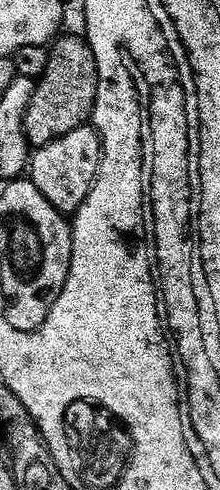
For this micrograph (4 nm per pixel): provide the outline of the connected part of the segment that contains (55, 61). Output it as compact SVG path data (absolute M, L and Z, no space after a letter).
M60 34L47 47L49 61L45 61L45 73L35 80L33 97L29 97L29 109L25 109L25 137L32 148L45 145L69 129L84 126L92 118L97 97L97 61L86 38L79 35Z

